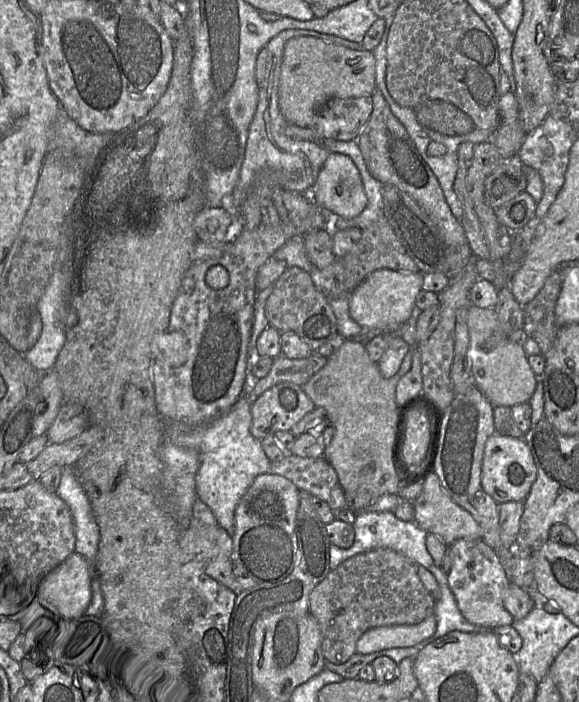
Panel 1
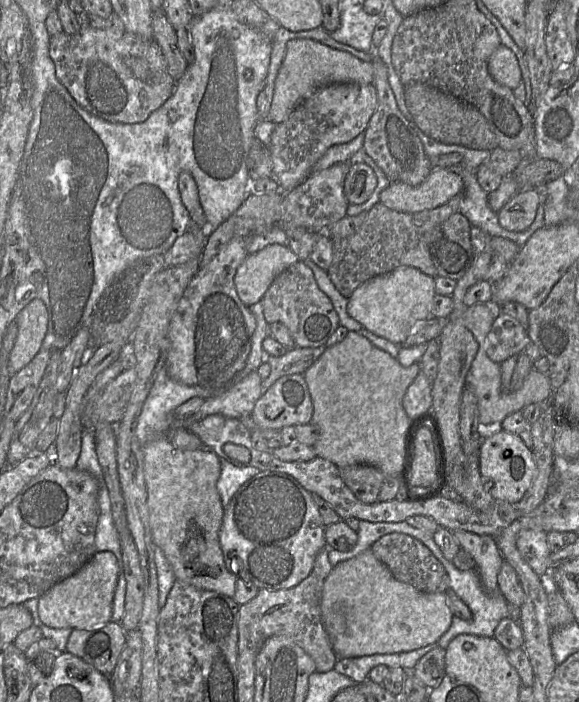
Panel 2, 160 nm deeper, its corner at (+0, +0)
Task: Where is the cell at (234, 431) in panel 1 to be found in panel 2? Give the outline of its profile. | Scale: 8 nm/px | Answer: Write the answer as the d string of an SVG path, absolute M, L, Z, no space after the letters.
M220 458L220 463L221 472L217 481L217 490L226 508L238 489L261 471L250 465L237 466L226 458Z

